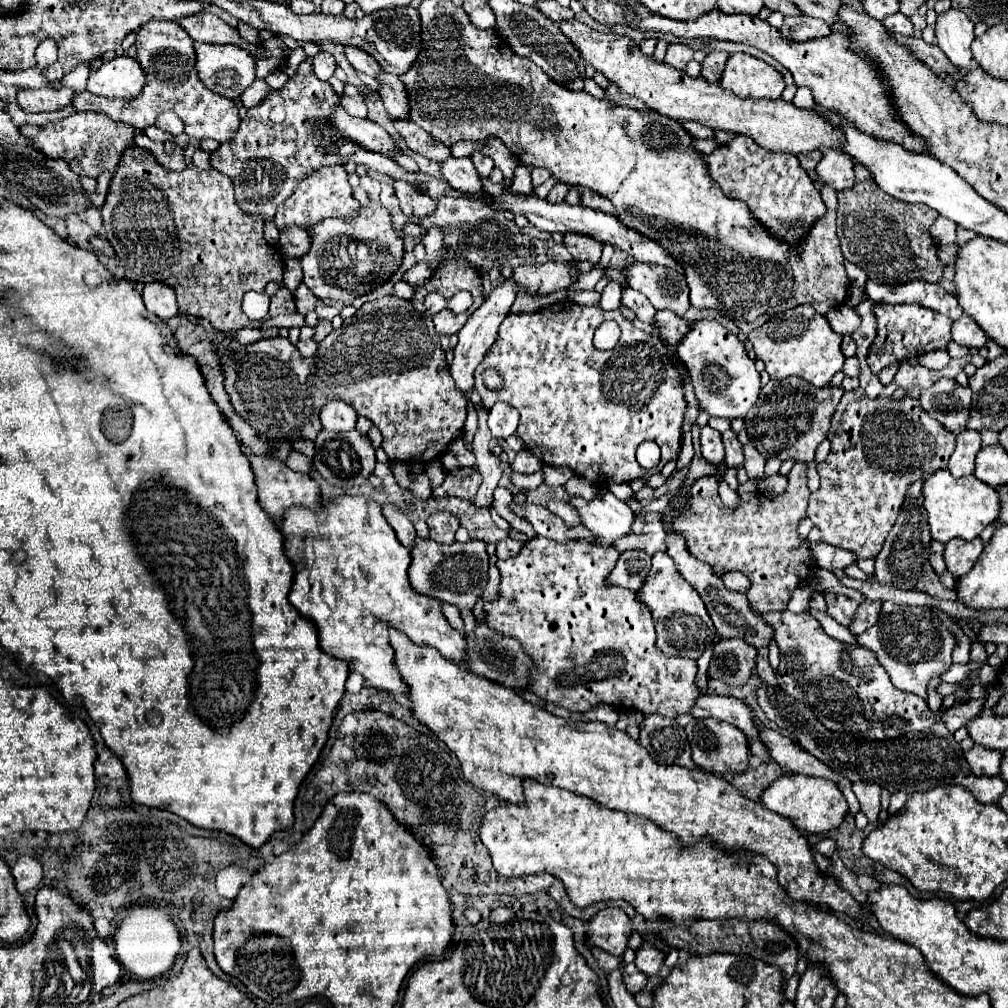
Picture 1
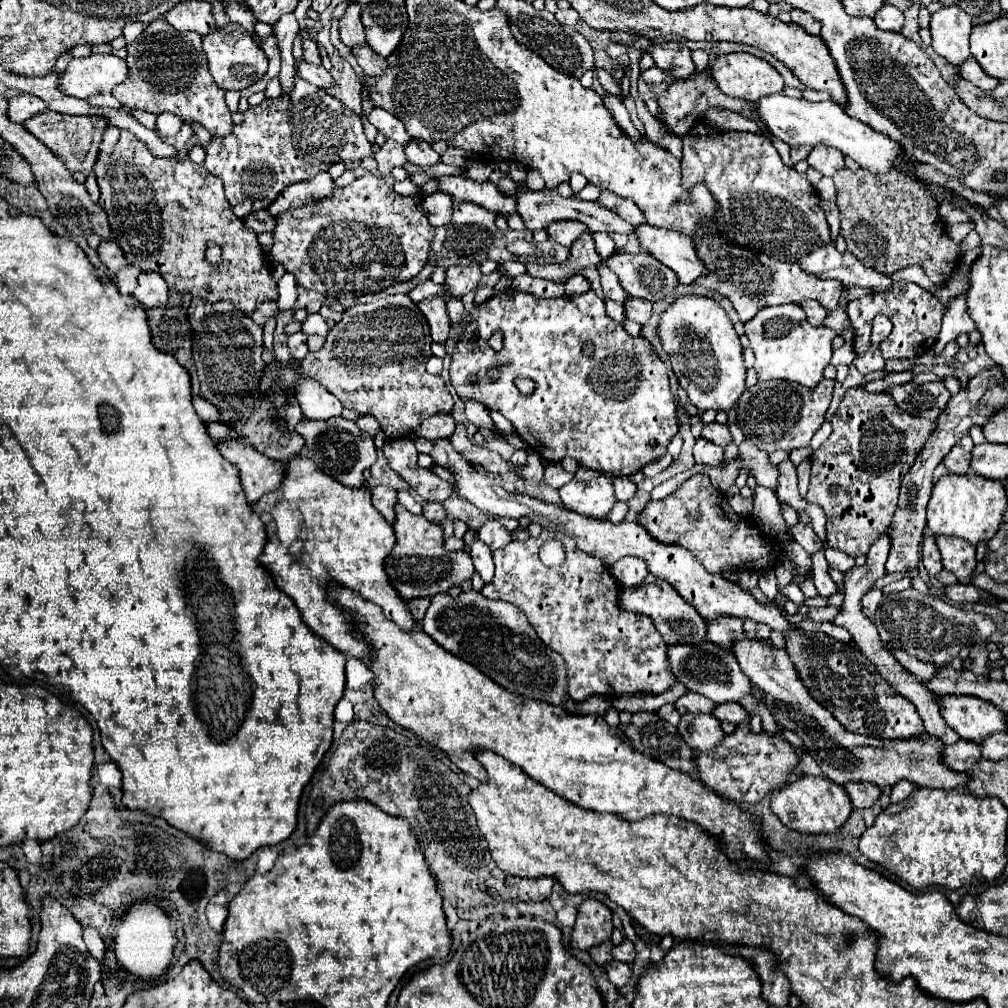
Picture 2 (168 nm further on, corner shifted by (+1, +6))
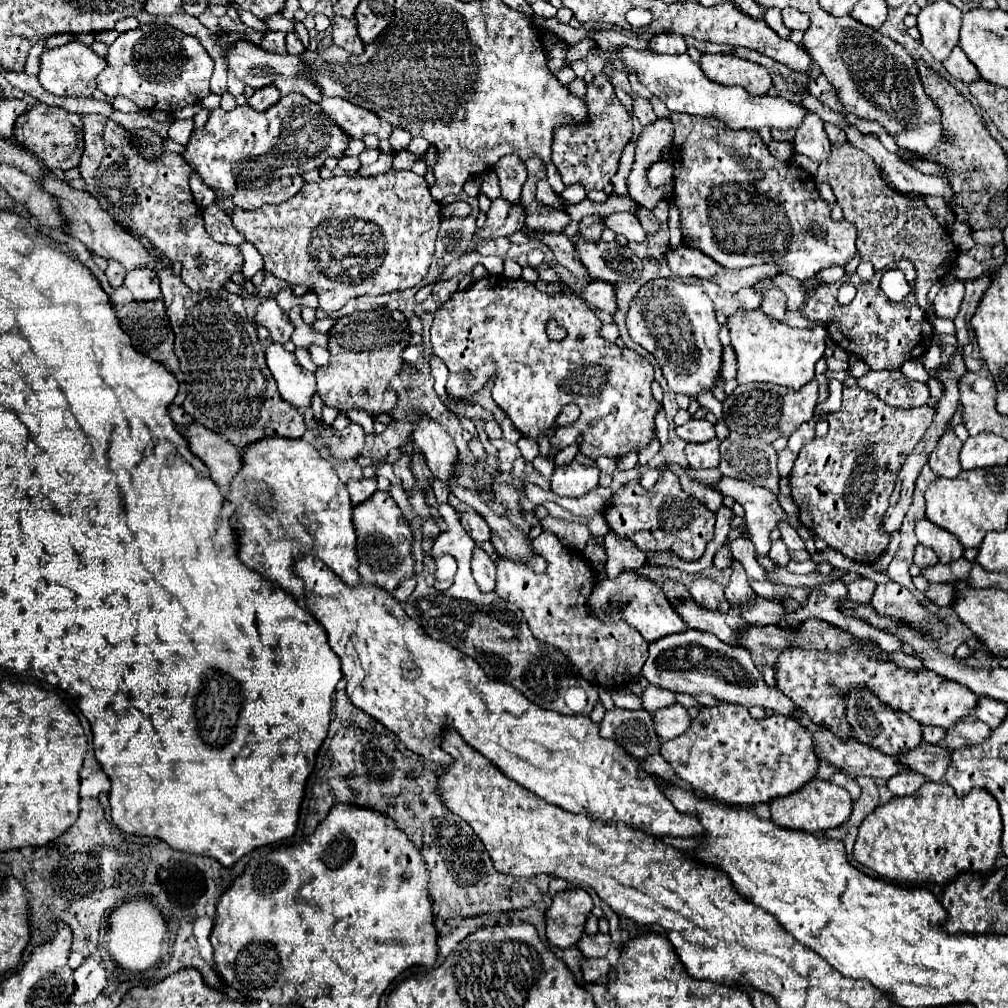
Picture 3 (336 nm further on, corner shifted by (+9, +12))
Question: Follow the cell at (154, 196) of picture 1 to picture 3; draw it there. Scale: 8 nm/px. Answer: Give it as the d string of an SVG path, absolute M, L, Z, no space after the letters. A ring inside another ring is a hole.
M100 114L80 116L84 124L84 154L78 170L86 182L86 190L98 198L100 206L134 236L146 238L168 262L182 264L182 280L188 288L222 290L228 276L242 266L238 246L218 244L204 230L202 210L192 198L188 178L192 168L184 156L164 152L160 160L140 160L126 140L128 132Z

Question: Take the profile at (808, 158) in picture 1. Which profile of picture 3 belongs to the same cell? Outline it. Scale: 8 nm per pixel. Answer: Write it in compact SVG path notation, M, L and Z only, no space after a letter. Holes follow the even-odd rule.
M770 140L768 142L768 150L780 158L780 160L790 160L792 158L792 152L794 152L794 146L790 142L780 142L780 140Z

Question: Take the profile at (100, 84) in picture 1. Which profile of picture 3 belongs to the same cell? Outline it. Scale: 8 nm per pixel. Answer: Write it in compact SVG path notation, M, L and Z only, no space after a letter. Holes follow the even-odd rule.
M68 42L58 48L44 50L40 56L40 86L54 96L70 96L70 98L90 98L96 88L96 76L104 70L104 58L94 54L88 46L80 42Z

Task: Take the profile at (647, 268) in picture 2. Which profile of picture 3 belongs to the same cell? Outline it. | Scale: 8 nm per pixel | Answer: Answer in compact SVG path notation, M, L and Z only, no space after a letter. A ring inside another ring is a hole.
M574 234L572 244L576 246L578 260L586 268L588 276L592 280L604 280L604 282L618 282L618 250L620 246L616 242L604 242L604 240L582 240L578 234Z

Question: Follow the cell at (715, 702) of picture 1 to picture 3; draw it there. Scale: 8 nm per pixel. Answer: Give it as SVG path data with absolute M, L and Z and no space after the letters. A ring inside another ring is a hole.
M648 686L646 692L642 694L642 708L648 712L654 712L656 708L664 708L668 704L674 704L674 696L672 692L664 690L664 688L656 688L656 686Z

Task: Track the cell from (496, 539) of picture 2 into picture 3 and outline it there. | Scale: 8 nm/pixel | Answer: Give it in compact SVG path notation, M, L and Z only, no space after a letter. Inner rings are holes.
M460 512L460 524L476 544L482 544L482 542L490 540L490 528L488 528L488 524L484 522L484 518L480 514Z

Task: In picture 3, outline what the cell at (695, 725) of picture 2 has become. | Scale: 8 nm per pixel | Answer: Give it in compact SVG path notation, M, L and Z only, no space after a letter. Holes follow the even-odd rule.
M672 704L672 706L652 712L652 720L656 724L656 734L662 740L672 740L672 738L680 736L684 732L684 728L688 728L688 724L690 724L686 708L680 704Z

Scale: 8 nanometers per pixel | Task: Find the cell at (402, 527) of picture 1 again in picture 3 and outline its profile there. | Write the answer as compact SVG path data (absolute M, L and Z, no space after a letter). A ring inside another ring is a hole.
M366 478L350 480L350 482L346 482L346 486L348 486L348 492L350 492L350 500L356 506L356 504L368 500L376 492L376 478L370 478L370 480L366 480Z

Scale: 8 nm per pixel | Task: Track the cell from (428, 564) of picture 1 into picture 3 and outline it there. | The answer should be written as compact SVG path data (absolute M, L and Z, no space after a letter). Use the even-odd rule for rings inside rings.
M376 490L368 500L354 506L352 518L356 530L356 552L358 552L358 574L364 582L376 584L386 592L392 592L404 578L414 576L414 558L412 558L412 532L402 510L396 506L388 492Z

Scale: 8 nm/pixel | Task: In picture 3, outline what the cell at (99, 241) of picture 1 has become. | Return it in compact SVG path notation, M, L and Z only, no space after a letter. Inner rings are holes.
M108 262L106 276L108 276L108 280L110 280L110 286L112 286L112 288L118 288L118 286L122 286L122 282L124 282L126 270L124 270L124 266L120 266L120 264L116 264L116 262Z

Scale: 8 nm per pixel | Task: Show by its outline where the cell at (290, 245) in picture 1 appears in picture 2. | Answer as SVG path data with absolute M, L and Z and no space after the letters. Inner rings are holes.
M260 210L260 214L250 214L248 218L244 218L244 224L250 230L256 230L258 234L262 234L262 232L270 232L276 228L276 218L270 212Z

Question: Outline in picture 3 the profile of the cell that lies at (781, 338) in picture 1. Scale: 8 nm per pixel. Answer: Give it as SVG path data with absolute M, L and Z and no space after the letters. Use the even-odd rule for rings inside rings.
M760 308L730 314L726 326L730 330L730 344L738 360L738 384L772 382L784 388L800 390L814 378L814 364L824 356L826 350L824 342L828 338L828 332L824 326L816 324L812 330L790 328L778 320L764 316Z

